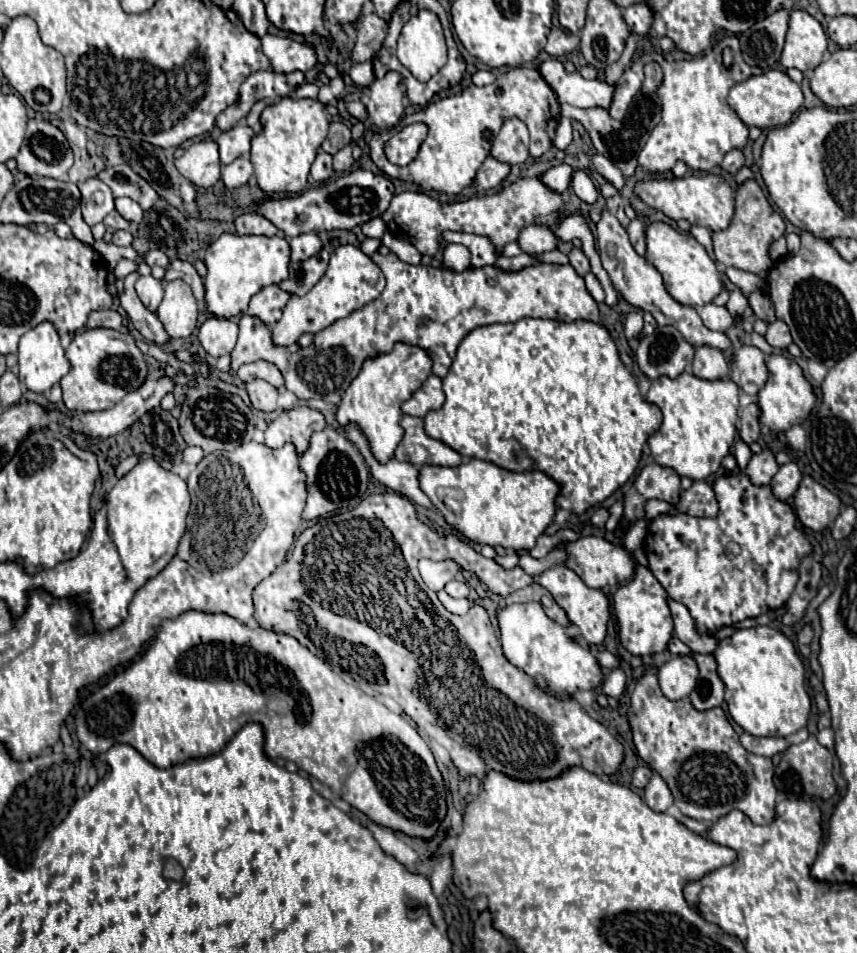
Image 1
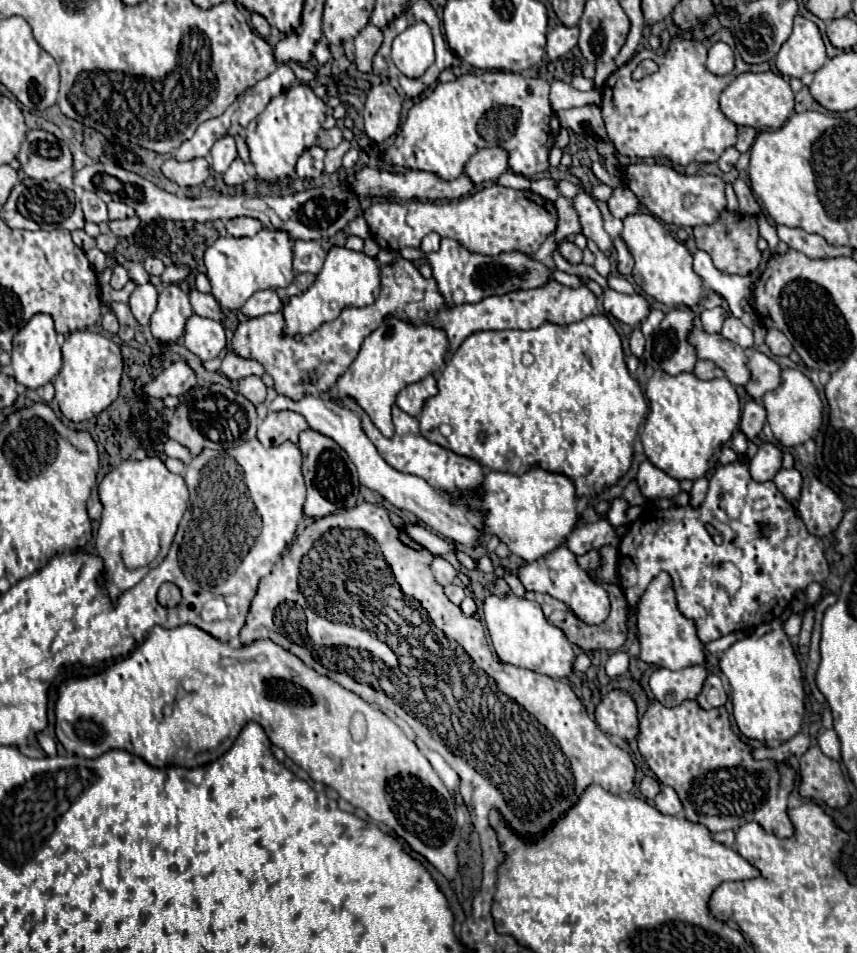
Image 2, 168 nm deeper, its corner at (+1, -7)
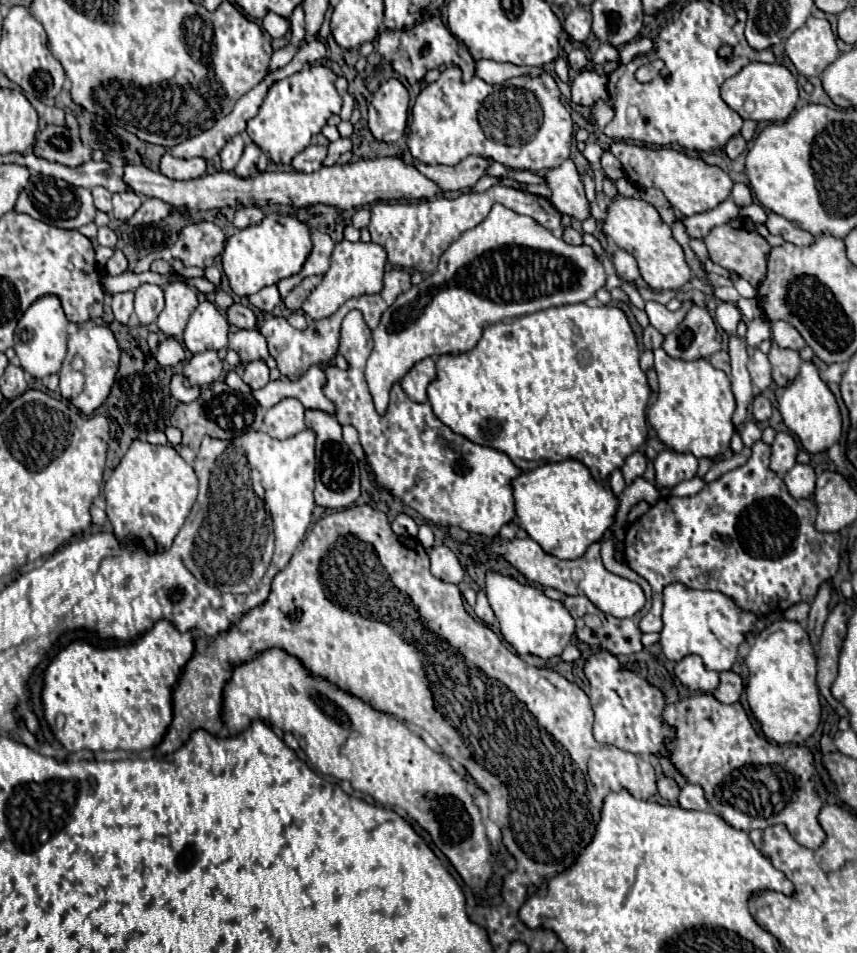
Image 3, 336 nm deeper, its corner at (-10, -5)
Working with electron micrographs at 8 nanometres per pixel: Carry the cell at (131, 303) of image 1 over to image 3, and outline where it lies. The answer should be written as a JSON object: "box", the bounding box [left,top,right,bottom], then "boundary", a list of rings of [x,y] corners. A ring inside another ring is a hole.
{"box":[105,248,127,276],"boundary":[[[115,248],[115,254],[107,260],[105,270],[107,270],[107,274],[109,274],[109,276],[119,276],[121,272],[125,272],[125,270],[127,270],[127,258],[123,256],[123,252],[121,252],[121,250],[117,250],[117,248]]]}

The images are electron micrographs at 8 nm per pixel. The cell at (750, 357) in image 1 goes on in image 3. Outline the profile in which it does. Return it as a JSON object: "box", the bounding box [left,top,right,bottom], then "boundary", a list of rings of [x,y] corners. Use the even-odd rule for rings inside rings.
{"box":[769,344,801,386],"boundary":[[[773,344],[771,352],[769,352],[769,360],[773,366],[773,380],[777,386],[789,384],[799,374],[801,358],[799,358],[799,352],[795,352],[795,350],[779,348]]]}

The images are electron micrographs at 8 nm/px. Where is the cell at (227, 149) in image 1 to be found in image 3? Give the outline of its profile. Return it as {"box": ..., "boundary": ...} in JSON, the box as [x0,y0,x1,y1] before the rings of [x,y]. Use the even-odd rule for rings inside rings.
{"box":[221,134,245,172],"boundary":[[[237,134],[237,136],[233,136],[225,146],[223,146],[223,150],[221,150],[221,166],[223,166],[223,170],[227,170],[227,172],[231,172],[235,166],[237,166],[237,162],[239,162],[239,158],[241,158],[241,154],[243,154],[243,148],[245,148],[245,142],[243,142],[243,138]]]}

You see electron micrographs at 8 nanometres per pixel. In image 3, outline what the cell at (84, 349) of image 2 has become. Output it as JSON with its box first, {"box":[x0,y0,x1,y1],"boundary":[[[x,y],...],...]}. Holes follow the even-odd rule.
{"box":[59,326,119,414],"boundary":[[[91,326],[91,328],[79,328],[69,336],[67,344],[67,356],[63,360],[63,366],[59,370],[59,392],[63,398],[67,398],[73,406],[77,406],[81,412],[91,414],[95,408],[99,408],[113,386],[117,368],[119,368],[119,346],[113,336],[113,332],[107,326]]]}

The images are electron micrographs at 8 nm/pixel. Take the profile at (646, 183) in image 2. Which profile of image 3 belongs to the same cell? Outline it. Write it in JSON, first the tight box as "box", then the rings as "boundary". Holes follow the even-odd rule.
{"box":[609,142,733,216],"boundary":[[[613,142],[609,152],[623,164],[625,176],[639,188],[659,188],[677,216],[693,216],[715,208],[731,196],[733,180],[719,166],[711,166],[701,158],[687,156],[673,148],[647,148],[629,142]]]}

